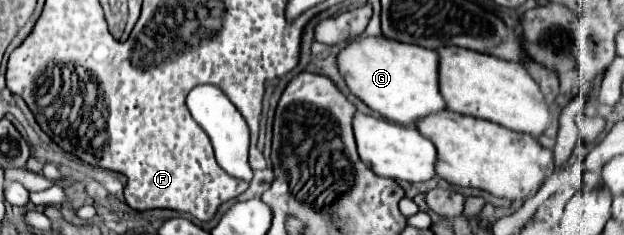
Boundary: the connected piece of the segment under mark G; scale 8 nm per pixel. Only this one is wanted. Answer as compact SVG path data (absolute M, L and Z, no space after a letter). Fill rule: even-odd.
M360 35L336 55L336 65L350 93L384 119L410 125L418 117L446 109L438 89L438 55L420 45L408 45L384 35Z

